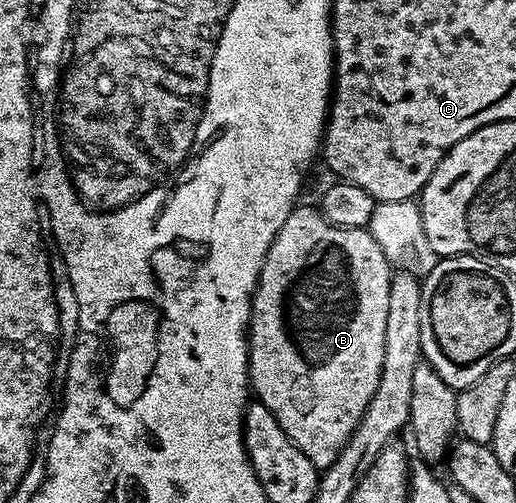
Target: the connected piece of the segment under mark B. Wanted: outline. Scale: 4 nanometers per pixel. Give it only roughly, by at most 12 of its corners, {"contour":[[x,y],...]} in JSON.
{"contour":[[300,204],[263,260],[254,396],[322,471],[385,363],[393,267]]}

